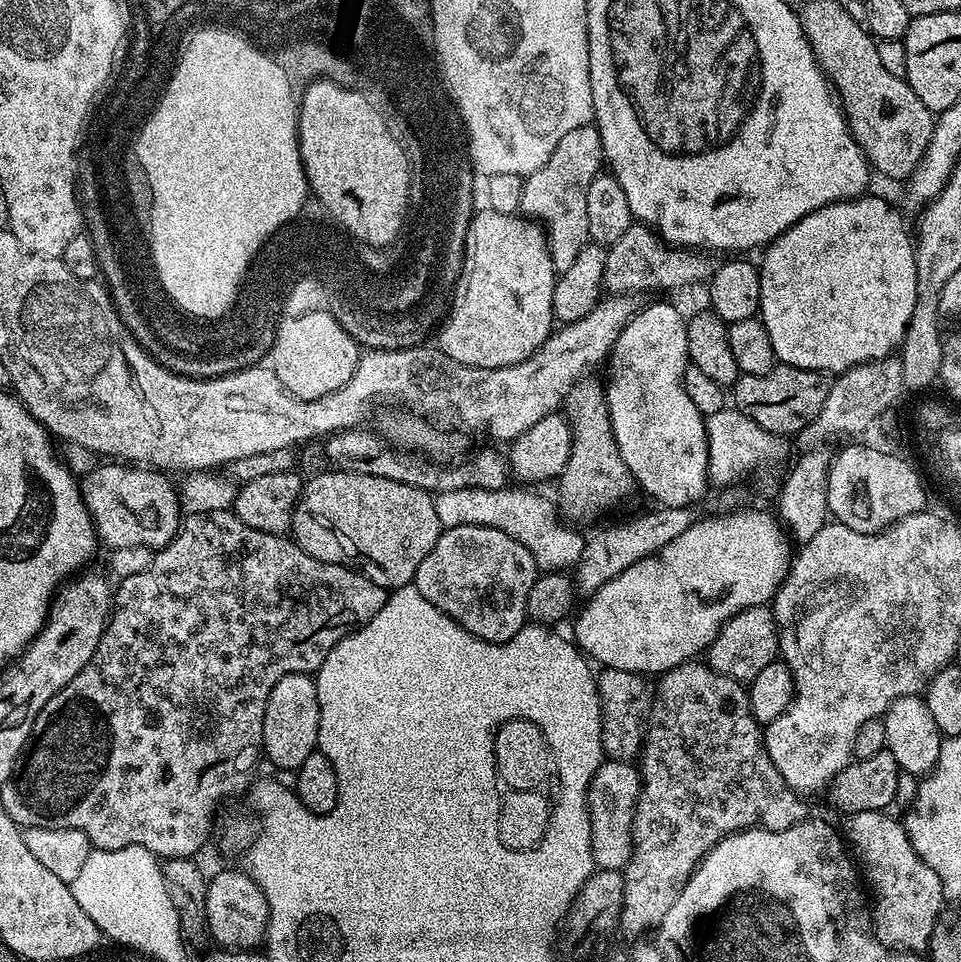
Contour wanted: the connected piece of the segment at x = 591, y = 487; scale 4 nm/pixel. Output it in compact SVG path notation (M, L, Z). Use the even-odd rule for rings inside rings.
M593 378L577 382L568 391L562 405L563 415L572 427L570 458L558 477L560 500L558 511L565 521L592 520L611 508L616 508L631 492L634 481L622 454L618 454L618 444L614 442L614 430L610 426L608 404L604 401L605 385Z

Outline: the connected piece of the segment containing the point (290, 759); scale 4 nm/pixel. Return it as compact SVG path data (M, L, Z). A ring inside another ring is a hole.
M290 674L270 690L266 702L266 714L262 722L262 738L264 747L262 749L266 760L269 760L276 768L289 768L295 770L310 758L312 752L318 748L318 726L320 725L320 707L318 706L318 690L315 679L308 674Z

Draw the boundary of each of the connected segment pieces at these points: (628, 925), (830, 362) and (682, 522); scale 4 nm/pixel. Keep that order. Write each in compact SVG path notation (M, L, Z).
M704 662L680 664L676 668L671 668L669 672L663 673L657 680L660 681L655 681L654 684L654 719L647 729L638 757L641 783L640 801L636 803L636 813L632 819L632 857L628 860L627 868L623 869L624 904L618 913L621 926L632 936L638 935L639 932L648 932L651 928L653 931L659 926L662 918L666 918L666 910L670 910L670 906L674 906L678 894L682 894L686 882L692 877L694 870L704 859L704 855L718 842L722 842L733 832L743 832L744 829L756 825L770 830L786 830L790 826L802 822L809 815L807 806L800 801L803 800L801 793L786 786L784 779L778 774L774 762L770 762L770 758L764 750L762 725L756 721L750 710L748 689L741 681L734 679L733 676L715 672Z
M865 194L856 197L855 200L839 200L822 206L794 222L794 226L787 228L777 240L773 240L763 249L764 261L759 261L758 264L762 286L758 319L766 326L766 334L770 334L770 342L774 345L774 354L779 363L821 374L839 374L859 364L868 364L871 360L880 360L883 356L891 355L903 342L915 304L914 236L911 231L908 233L908 228L904 225L904 216L894 205L887 204L880 196L872 195Z
M656 506L653 509L653 512L644 512L630 522L606 528L585 541L583 552L574 569L575 587L581 595L592 595L602 585L620 574L622 570L632 566L634 562L652 556L662 546L668 545L674 538L678 538L678 535L694 522L692 508Z

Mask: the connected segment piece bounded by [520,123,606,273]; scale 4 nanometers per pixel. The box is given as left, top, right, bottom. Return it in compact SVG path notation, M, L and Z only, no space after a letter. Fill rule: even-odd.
M591 123L570 130L570 134L558 142L554 154L550 154L546 166L523 177L520 212L525 217L535 218L542 225L548 237L548 253L552 256L552 264L557 273L570 270L574 258L578 258L584 245L589 243L586 190L590 190L590 182L601 175L605 164L600 132L595 123Z

